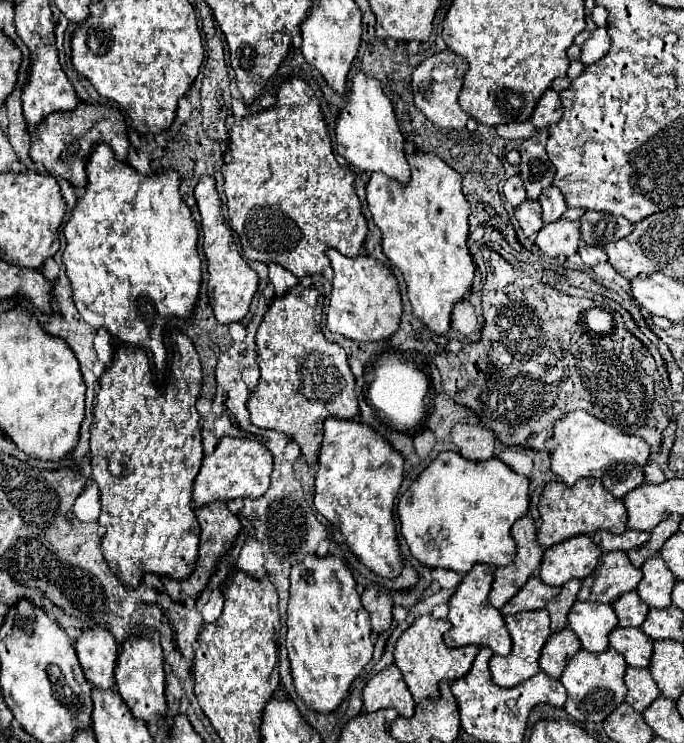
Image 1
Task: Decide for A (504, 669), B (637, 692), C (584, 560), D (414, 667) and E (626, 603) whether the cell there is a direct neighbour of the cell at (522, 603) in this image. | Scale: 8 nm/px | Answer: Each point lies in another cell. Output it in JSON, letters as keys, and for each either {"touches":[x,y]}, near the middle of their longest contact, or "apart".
{"A":{"touches":[524,611]},"B":"apart","C":{"touches":[547,583]},"D":"apart","E":"apart"}

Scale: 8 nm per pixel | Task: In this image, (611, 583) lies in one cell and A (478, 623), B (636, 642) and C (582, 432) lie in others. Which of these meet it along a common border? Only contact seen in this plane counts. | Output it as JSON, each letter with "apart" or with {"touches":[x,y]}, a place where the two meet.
{"A":"apart","B":"apart","C":"apart"}

